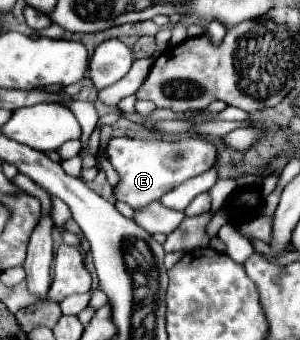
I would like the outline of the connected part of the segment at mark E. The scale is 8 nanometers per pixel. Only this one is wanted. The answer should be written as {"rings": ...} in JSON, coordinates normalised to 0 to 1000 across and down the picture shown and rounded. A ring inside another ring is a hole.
{"rings":[[[427,403],[367,409],[353,432],[360,468],[373,491],[400,515],[400,544],[380,562],[393,591],[427,597],[447,621],[480,615],[487,603],[527,591],[547,568],[580,556],[587,544],[640,526],[667,509],[687,509],[720,474],[720,432],[680,403],[613,403],[600,415],[453,415]]]}

